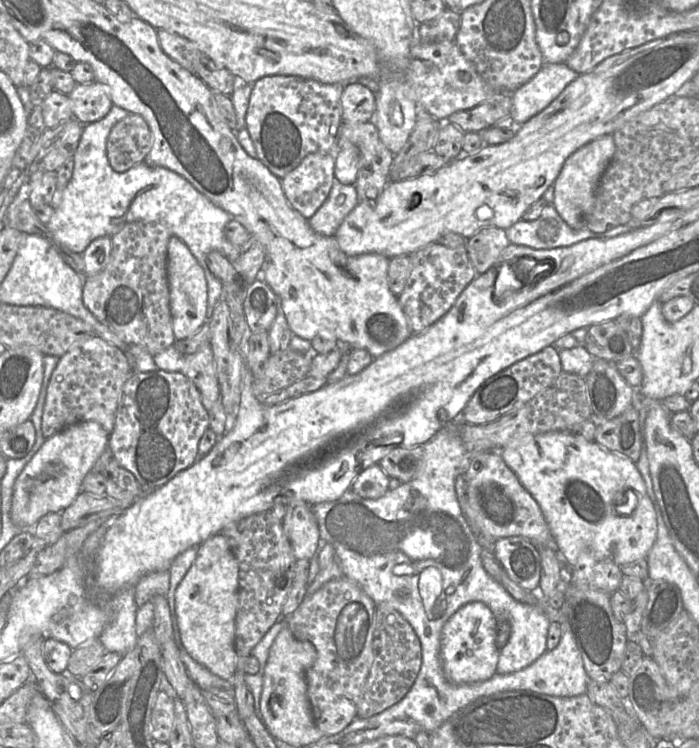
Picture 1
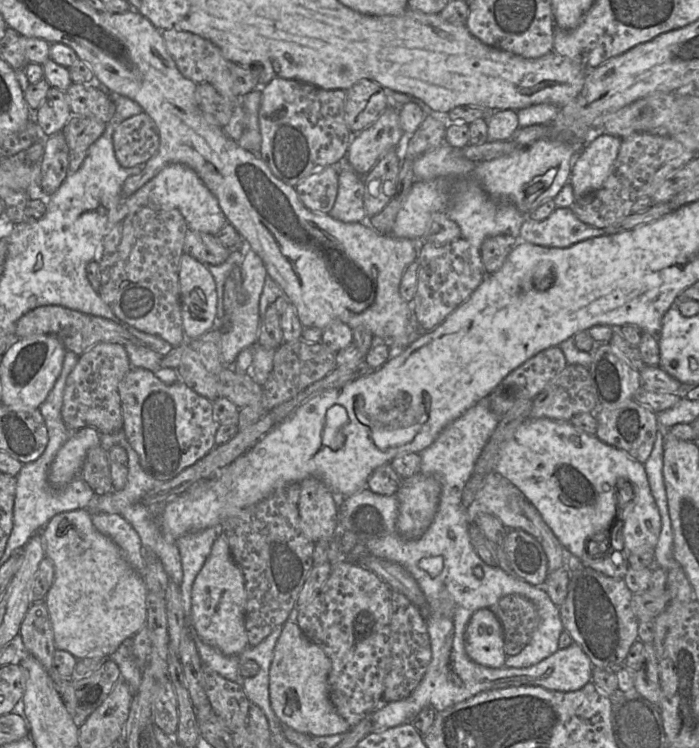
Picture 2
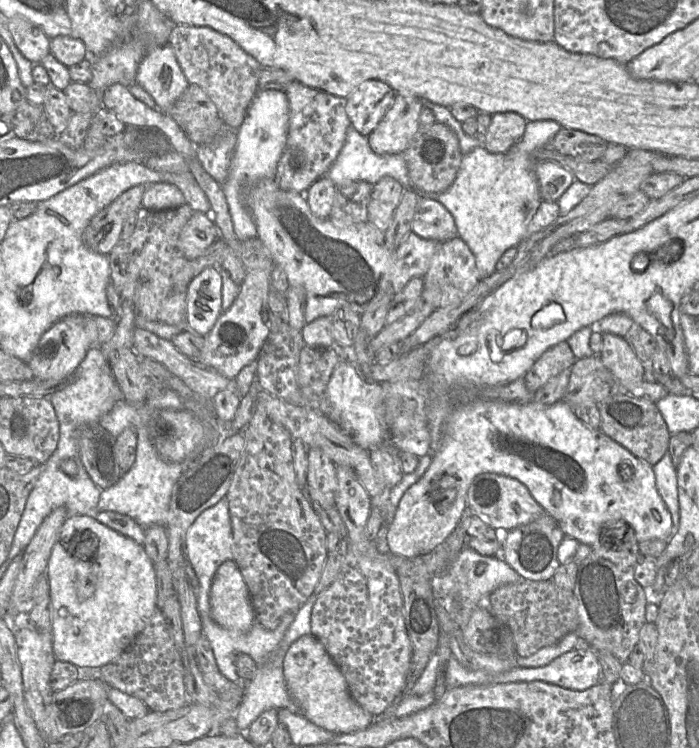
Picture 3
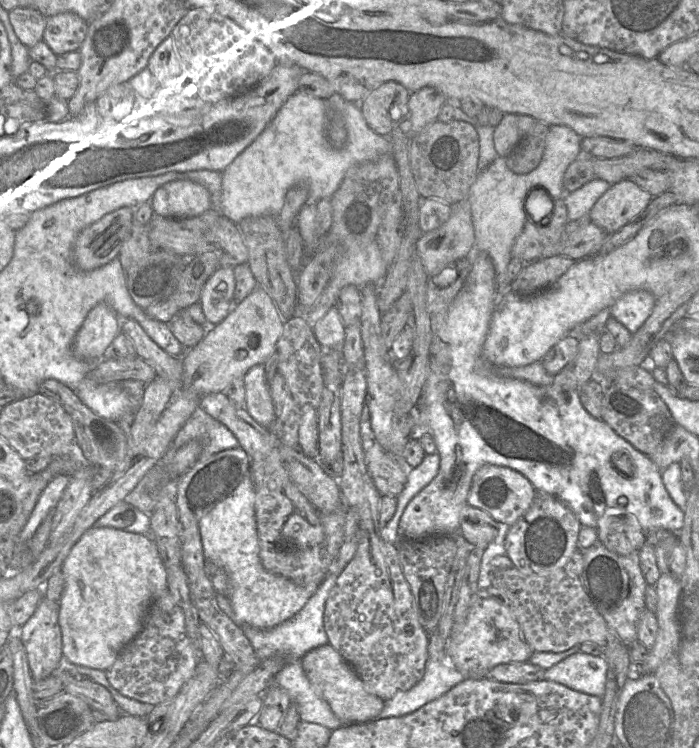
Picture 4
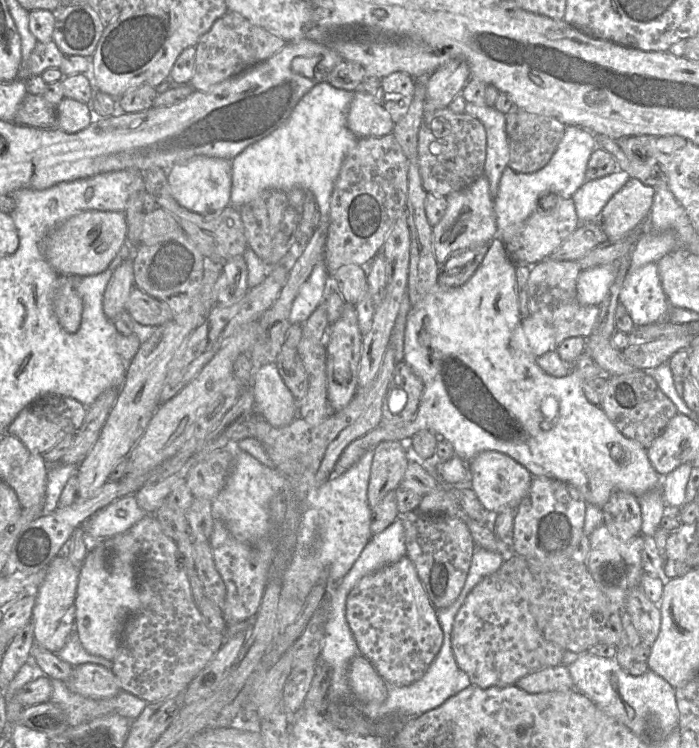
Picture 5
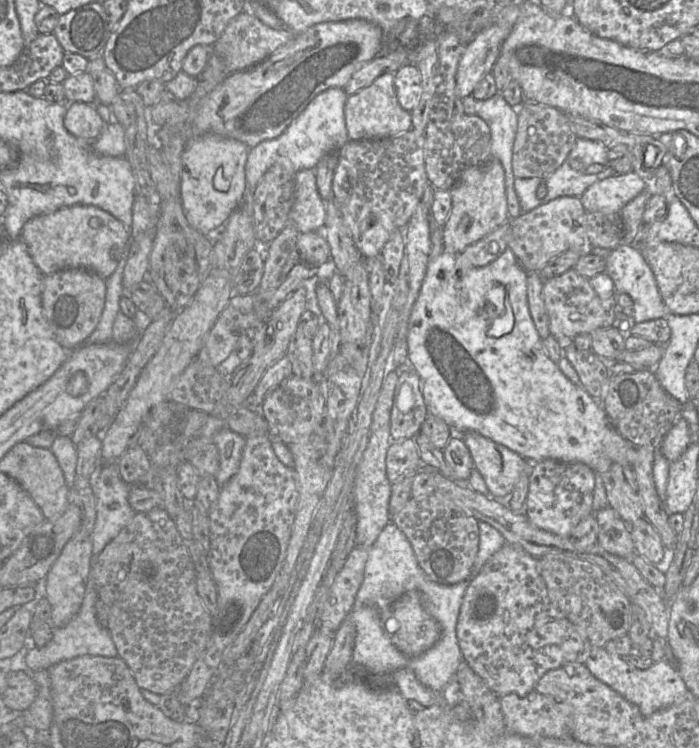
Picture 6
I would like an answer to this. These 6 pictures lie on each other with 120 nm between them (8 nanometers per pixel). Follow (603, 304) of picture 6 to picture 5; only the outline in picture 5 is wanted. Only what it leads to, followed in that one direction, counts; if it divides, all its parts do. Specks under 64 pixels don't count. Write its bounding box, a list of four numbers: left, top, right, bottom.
[528,259,599,346]

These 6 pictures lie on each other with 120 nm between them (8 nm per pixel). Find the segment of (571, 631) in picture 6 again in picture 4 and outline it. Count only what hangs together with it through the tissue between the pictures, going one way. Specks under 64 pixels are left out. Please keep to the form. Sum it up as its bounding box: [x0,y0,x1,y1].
[446,585,533,678]

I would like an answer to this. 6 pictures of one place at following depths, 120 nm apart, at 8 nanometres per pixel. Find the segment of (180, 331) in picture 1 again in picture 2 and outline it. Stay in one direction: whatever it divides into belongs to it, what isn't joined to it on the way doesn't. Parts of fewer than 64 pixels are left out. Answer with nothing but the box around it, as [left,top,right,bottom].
[179,253,217,339]

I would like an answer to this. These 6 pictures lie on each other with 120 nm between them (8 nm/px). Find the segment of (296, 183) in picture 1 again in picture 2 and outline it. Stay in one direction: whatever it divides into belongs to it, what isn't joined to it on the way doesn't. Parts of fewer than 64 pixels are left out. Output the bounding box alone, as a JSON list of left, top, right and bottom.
[295,166,338,214]

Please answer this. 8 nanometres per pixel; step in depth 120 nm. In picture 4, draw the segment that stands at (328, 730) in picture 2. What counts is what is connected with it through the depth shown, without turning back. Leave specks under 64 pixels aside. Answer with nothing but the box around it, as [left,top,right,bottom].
[301,645,385,725]

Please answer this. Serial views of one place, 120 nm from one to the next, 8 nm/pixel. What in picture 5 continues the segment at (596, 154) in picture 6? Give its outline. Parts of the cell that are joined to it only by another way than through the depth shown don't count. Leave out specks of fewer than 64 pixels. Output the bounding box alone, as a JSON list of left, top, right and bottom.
[493,126,598,236]

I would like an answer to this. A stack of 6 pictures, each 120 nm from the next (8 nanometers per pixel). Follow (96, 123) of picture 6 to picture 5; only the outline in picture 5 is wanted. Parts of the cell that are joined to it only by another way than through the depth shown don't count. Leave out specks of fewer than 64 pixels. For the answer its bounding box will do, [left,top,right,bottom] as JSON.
[56,97,94,134]

